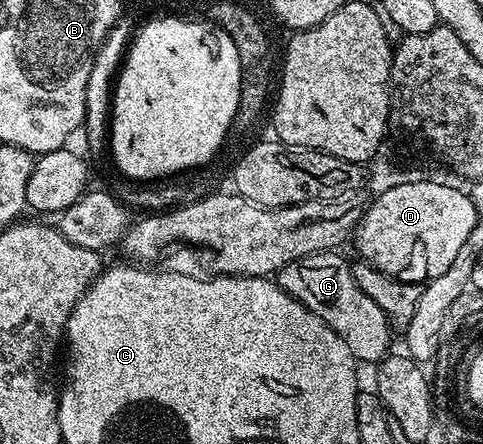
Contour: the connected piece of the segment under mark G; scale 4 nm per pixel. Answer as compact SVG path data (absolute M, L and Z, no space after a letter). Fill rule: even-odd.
M323 251L307 257L296 259L292 263L284 263L276 274L278 286L292 299L299 301L312 315L316 315L352 351L355 362L373 361L378 363L391 352L390 320L376 307L376 302L370 296L364 295L360 287L356 287L356 279L350 270L351 262L345 261L338 251Z

